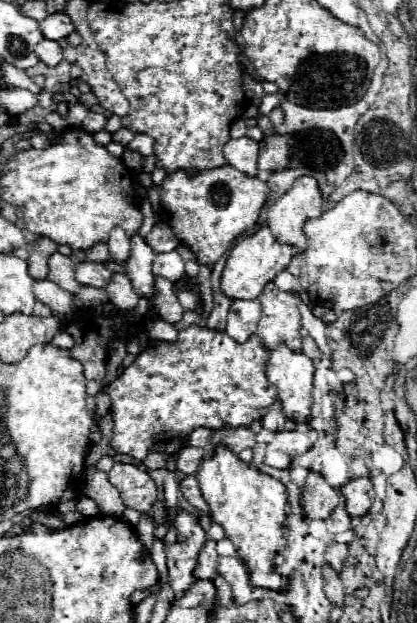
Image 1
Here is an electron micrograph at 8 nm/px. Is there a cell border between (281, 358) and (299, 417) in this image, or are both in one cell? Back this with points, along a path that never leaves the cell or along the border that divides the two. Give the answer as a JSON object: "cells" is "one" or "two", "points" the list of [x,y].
{"cells":"one","points":[[302,410]]}

